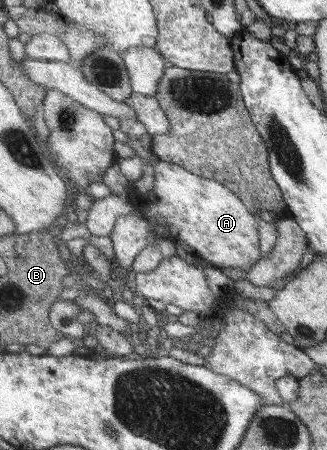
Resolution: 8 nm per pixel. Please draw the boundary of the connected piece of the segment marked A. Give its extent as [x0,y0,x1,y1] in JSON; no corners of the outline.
[109,160,262,276]

